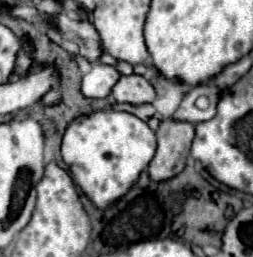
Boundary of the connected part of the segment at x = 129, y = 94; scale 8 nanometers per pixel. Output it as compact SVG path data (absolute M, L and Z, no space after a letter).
M130 74L130 76L120 76L120 80L114 84L112 96L116 102L146 104L156 98L156 92L144 76Z

